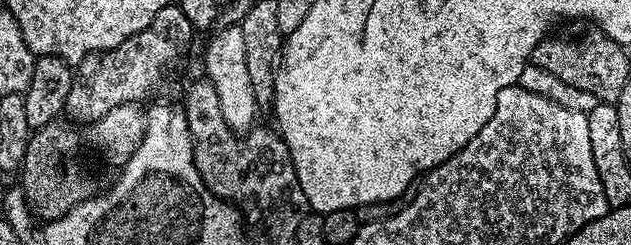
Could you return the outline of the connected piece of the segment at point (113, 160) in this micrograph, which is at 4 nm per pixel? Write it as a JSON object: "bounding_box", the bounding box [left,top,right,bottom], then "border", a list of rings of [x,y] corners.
{"bounding_box":[21,104,146,222],"border":[[[134,104],[115,107],[113,111],[109,111],[109,115],[96,121],[76,123],[70,119],[60,119],[34,130],[21,166],[21,174],[23,173],[21,188],[24,197],[27,198],[30,212],[34,216],[36,213],[37,216],[43,217],[44,222],[56,221],[57,218],[65,216],[73,207],[80,205],[82,201],[100,196],[112,184],[111,176],[115,172],[116,176],[127,168],[127,160],[133,155],[133,151],[137,151],[145,135],[146,126],[146,112],[138,104]]]}

